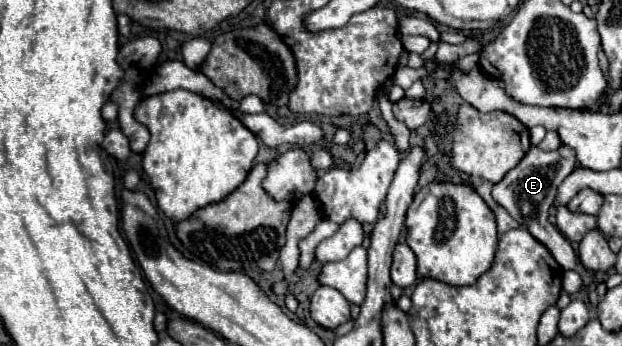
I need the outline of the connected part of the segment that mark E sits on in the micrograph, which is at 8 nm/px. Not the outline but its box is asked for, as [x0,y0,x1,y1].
[493,144,577,270]

